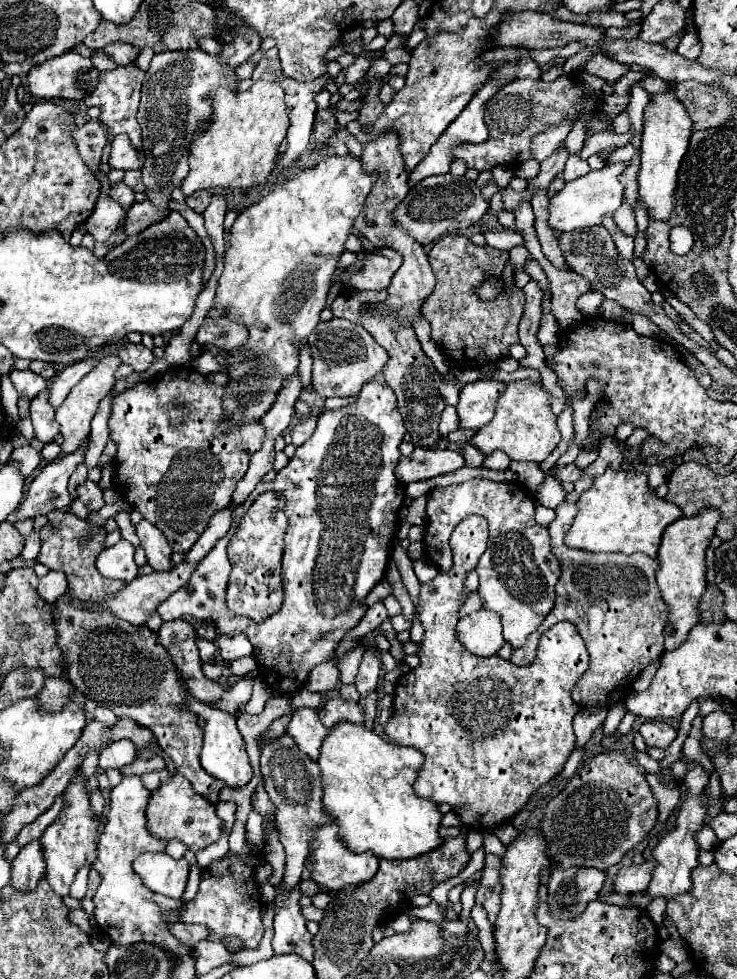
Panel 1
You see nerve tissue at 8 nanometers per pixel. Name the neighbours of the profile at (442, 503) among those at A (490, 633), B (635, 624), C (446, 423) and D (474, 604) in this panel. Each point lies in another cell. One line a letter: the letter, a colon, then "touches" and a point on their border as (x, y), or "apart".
A: touches (499, 621)
B: touches (554, 588)
C: apart
D: touches (479, 598)

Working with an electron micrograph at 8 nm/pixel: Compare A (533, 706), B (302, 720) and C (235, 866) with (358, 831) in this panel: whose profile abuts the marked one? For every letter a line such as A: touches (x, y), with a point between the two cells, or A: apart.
A: touches (419, 770)
B: touches (321, 746)
C: apart

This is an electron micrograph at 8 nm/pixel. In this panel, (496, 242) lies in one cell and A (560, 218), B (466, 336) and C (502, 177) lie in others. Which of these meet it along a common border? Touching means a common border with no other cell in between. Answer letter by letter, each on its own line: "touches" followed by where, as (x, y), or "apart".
A: apart
B: touches (496, 248)
C: apart

